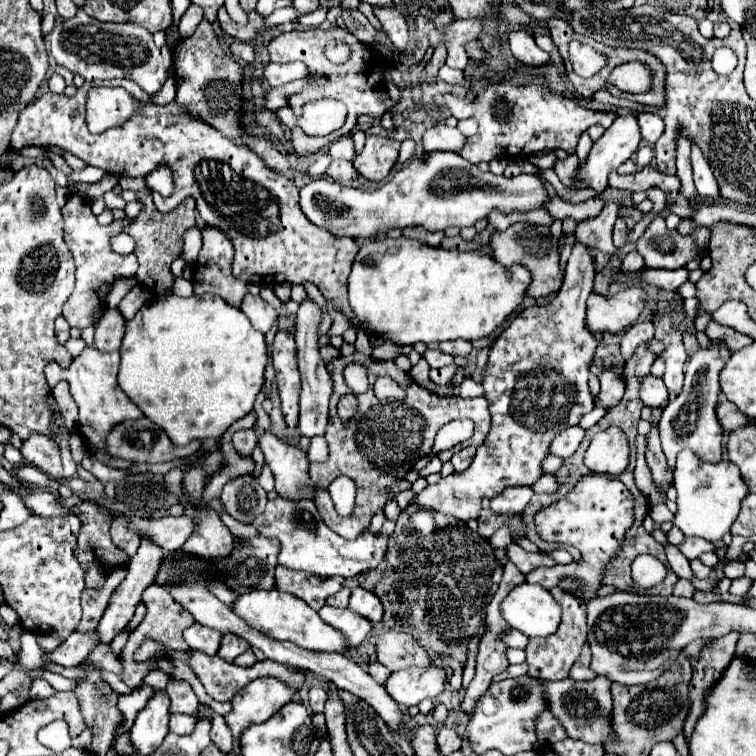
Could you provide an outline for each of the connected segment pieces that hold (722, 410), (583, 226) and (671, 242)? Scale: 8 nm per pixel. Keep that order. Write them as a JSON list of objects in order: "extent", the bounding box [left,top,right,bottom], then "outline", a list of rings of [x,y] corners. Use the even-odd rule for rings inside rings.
[{"extent":[715,394,749,432],"outline":[[[719,394],[719,402],[717,402],[715,412],[717,412],[717,420],[719,420],[719,424],[723,426],[725,432],[749,424],[749,418],[745,414],[741,414],[723,394]]]},{"extent":[575,204,621,254],"outline":[[[609,204],[601,210],[599,216],[579,222],[575,229],[575,240],[579,240],[581,244],[587,244],[591,250],[615,254],[617,248],[613,244],[611,230],[617,220],[619,208],[621,208],[619,204]]]},{"extent":[635,216,705,268],"outline":[[[661,216],[647,226],[635,246],[649,268],[681,268],[689,260],[705,256],[705,250],[697,248],[689,236],[669,230]]]}]

